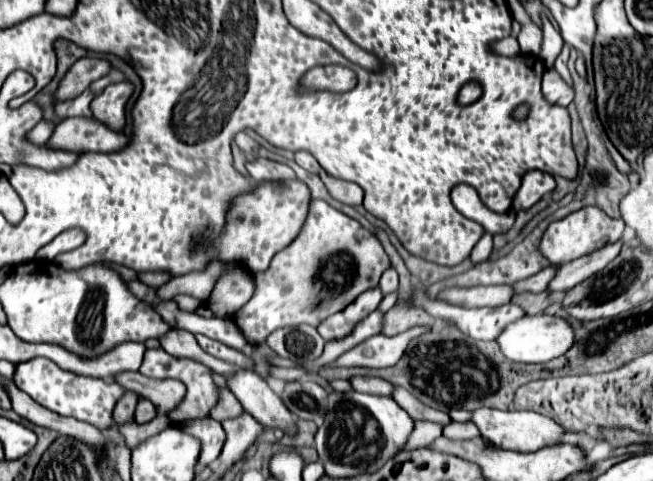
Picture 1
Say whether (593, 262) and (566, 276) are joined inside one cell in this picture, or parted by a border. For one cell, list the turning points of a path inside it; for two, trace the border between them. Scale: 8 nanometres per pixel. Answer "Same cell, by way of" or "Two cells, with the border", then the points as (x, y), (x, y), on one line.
Same cell, by way of (579, 272)

